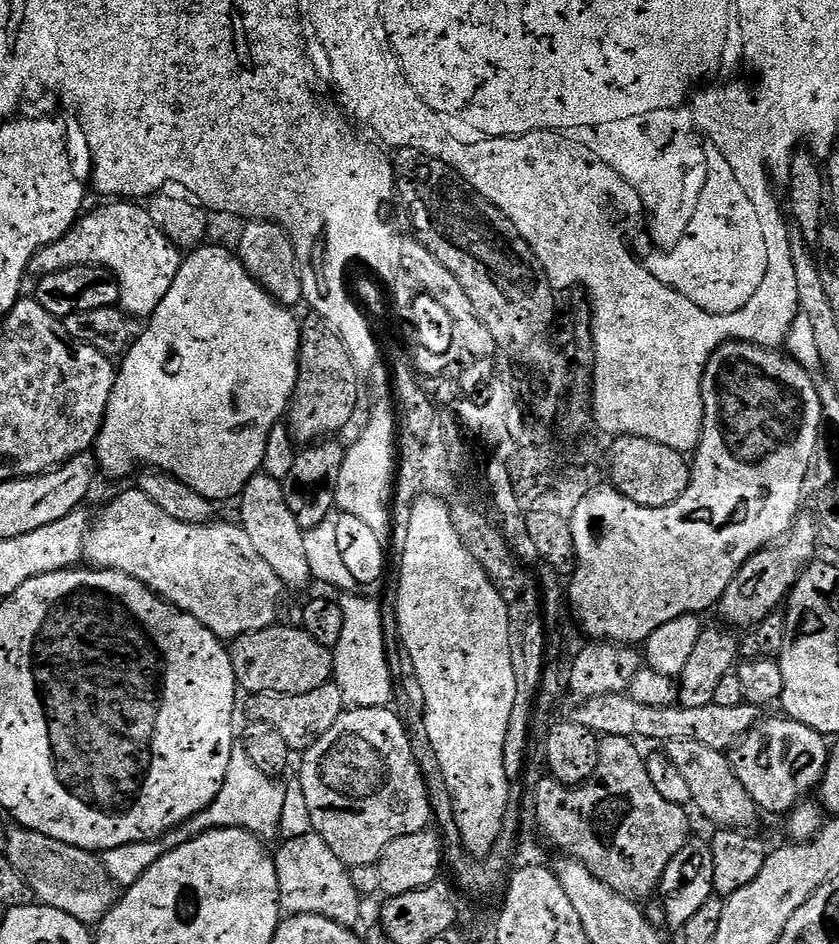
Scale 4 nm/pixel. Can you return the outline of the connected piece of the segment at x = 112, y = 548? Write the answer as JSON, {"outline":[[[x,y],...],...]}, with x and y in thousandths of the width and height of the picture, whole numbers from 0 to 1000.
{"outline":[[[157,515],[154,521],[148,521],[144,525],[136,526],[116,547],[112,547],[105,560],[105,569],[100,571],[99,592],[111,602],[130,602],[137,606],[150,608],[164,617],[169,617],[186,631],[193,632],[199,640],[205,640],[212,646],[236,655],[236,659],[241,659],[241,663],[249,665],[263,678],[275,680],[284,674],[296,673],[299,669],[310,668],[313,665],[328,662],[331,657],[329,655],[329,643],[333,642],[334,630],[341,627],[341,623],[340,620],[335,619],[331,608],[327,608],[327,604],[322,604],[322,600],[317,600],[317,595],[312,595],[312,591],[308,591],[308,583],[303,583],[298,570],[293,570],[291,560],[286,558],[285,554],[257,554],[223,555],[222,553],[212,553],[212,549],[203,549],[203,544],[198,544],[198,540],[192,540],[191,537],[184,536],[184,532],[179,532],[179,528],[174,528],[174,523],[169,523],[166,516]]]}

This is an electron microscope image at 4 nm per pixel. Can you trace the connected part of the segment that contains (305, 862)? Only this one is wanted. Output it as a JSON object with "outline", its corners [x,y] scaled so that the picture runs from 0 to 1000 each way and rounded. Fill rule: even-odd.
{"outline":[[[373,880],[360,888],[338,890],[335,895],[327,903],[335,967],[343,970],[374,968],[404,979],[424,981],[429,975],[429,949],[420,933],[421,925],[405,912],[403,905],[398,905],[398,900],[393,900],[393,896]]]}

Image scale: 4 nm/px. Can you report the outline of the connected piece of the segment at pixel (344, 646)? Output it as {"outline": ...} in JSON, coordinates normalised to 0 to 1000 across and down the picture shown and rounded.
{"outline":[[[411,628],[404,635],[409,650],[408,668],[397,692],[397,719],[408,732],[414,749],[449,750],[466,745],[467,718],[460,697],[458,661],[448,637],[427,631],[428,628]]]}

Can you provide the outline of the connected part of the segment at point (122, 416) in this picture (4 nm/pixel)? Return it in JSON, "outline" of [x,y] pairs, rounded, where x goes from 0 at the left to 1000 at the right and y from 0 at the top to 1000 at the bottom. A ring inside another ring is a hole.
{"outline":[[[240,261],[228,269],[218,272],[212,290],[207,294],[207,303],[198,310],[198,316],[188,320],[188,328],[175,336],[172,353],[163,355],[153,365],[151,373],[142,382],[138,392],[136,413],[131,417],[129,433],[124,440],[124,450],[112,471],[112,482],[120,501],[124,500],[136,507],[143,508],[157,499],[170,494],[176,498],[198,500],[201,504],[212,506],[226,519],[236,519],[241,528],[254,532],[285,526],[291,516],[298,511],[300,504],[313,497],[315,483],[322,474],[319,465],[329,453],[329,448],[340,444],[343,428],[348,425],[350,409],[355,400],[355,379],[358,378],[358,344],[356,338],[348,336],[344,327],[337,326],[315,304],[304,297],[286,276],[285,270],[278,264],[259,261]]]}

